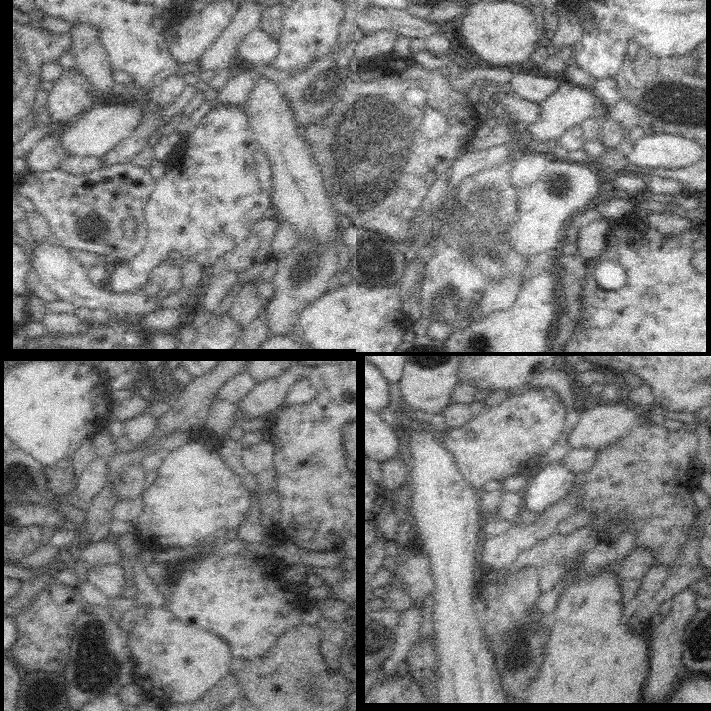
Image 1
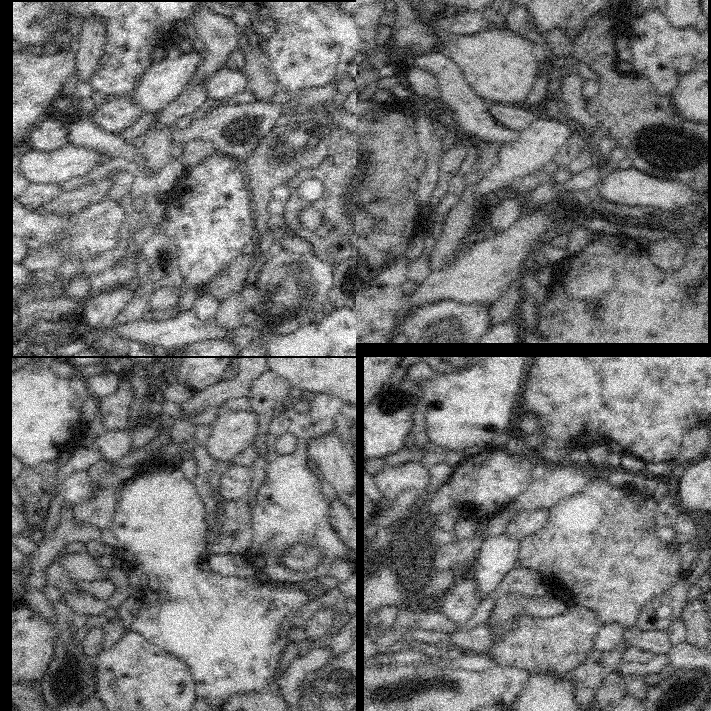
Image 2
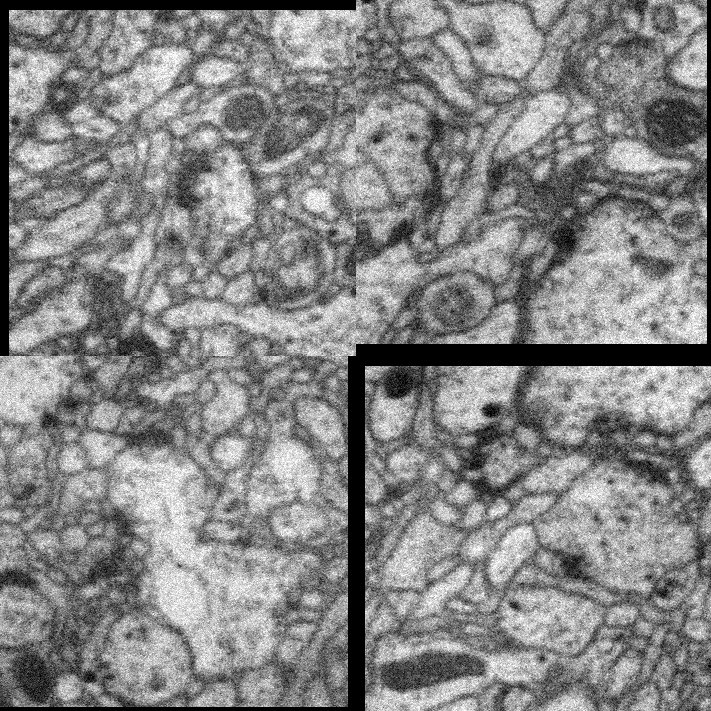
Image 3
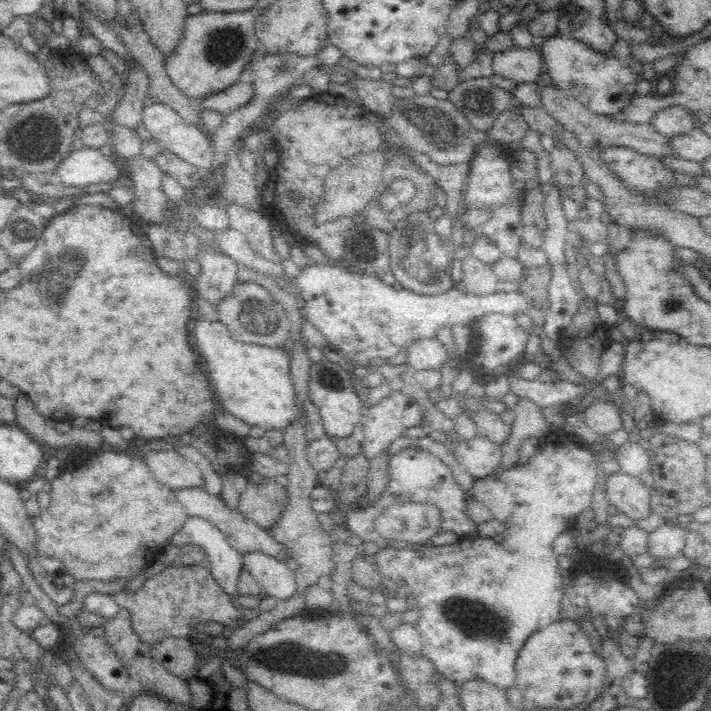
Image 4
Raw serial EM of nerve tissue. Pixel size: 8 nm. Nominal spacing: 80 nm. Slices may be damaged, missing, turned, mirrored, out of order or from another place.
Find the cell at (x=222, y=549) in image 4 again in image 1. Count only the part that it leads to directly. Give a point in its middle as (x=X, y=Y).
(x=550, y=485)

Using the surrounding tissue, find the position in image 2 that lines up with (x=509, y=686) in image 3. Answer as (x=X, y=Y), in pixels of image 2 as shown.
(x=487, y=706)

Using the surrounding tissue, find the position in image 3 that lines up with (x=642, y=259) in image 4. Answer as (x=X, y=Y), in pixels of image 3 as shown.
(x=76, y=268)

